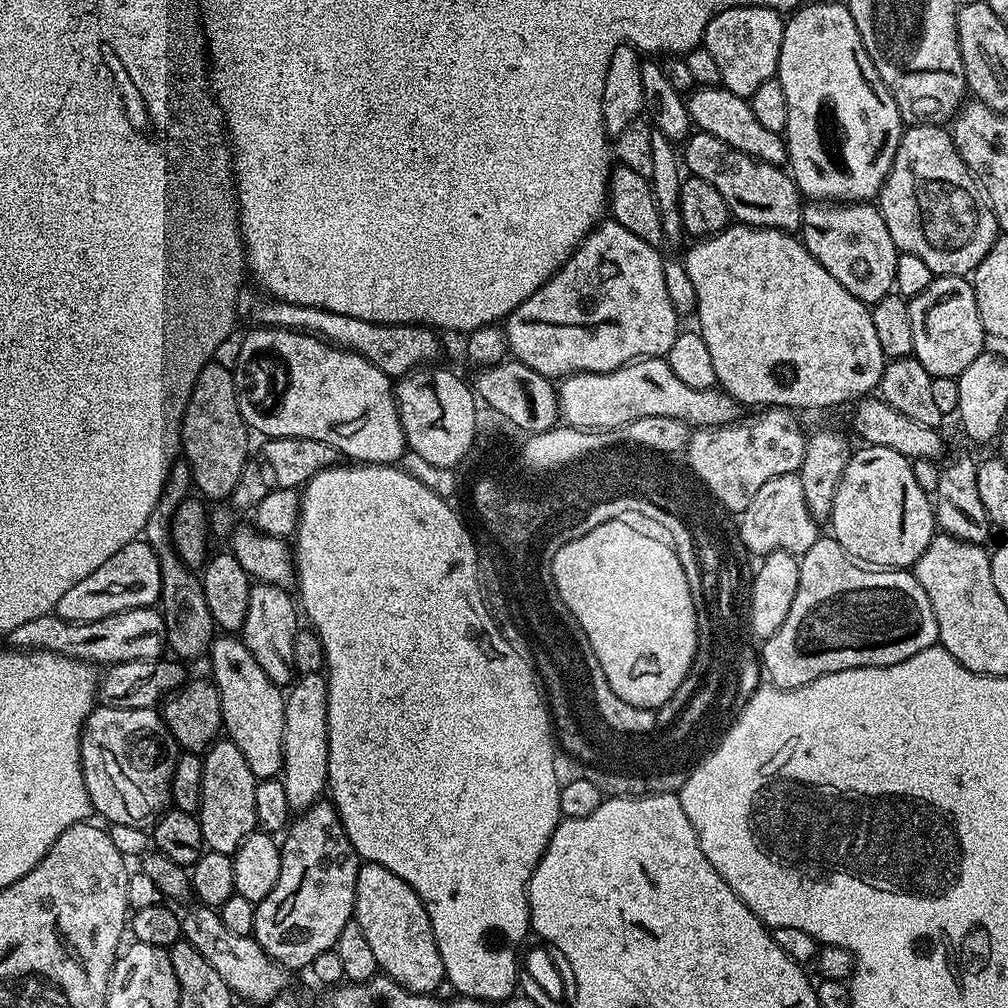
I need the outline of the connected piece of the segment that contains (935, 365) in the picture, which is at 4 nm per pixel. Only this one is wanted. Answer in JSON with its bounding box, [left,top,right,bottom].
[908,276,986,378]

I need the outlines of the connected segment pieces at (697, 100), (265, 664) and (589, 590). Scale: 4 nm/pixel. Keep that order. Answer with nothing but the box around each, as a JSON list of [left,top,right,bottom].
[[686,86,788,165],[242,583,298,686],[552,518,697,672]]

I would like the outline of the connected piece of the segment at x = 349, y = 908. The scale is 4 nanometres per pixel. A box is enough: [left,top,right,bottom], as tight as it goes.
[251,798,362,970]

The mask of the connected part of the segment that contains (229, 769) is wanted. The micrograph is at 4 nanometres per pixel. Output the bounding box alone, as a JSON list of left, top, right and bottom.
[198,738,257,856]

